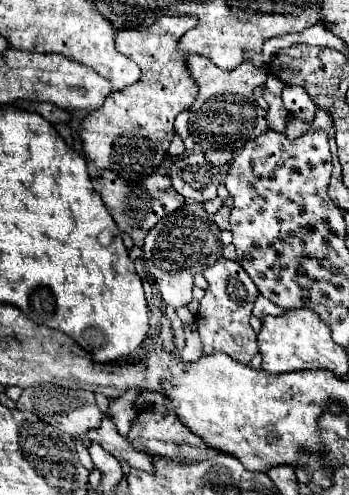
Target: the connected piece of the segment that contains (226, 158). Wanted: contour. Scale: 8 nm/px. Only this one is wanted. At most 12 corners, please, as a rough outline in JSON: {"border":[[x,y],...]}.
{"border":[[210,152],[206,158],[214,166],[232,162],[232,152]]}

